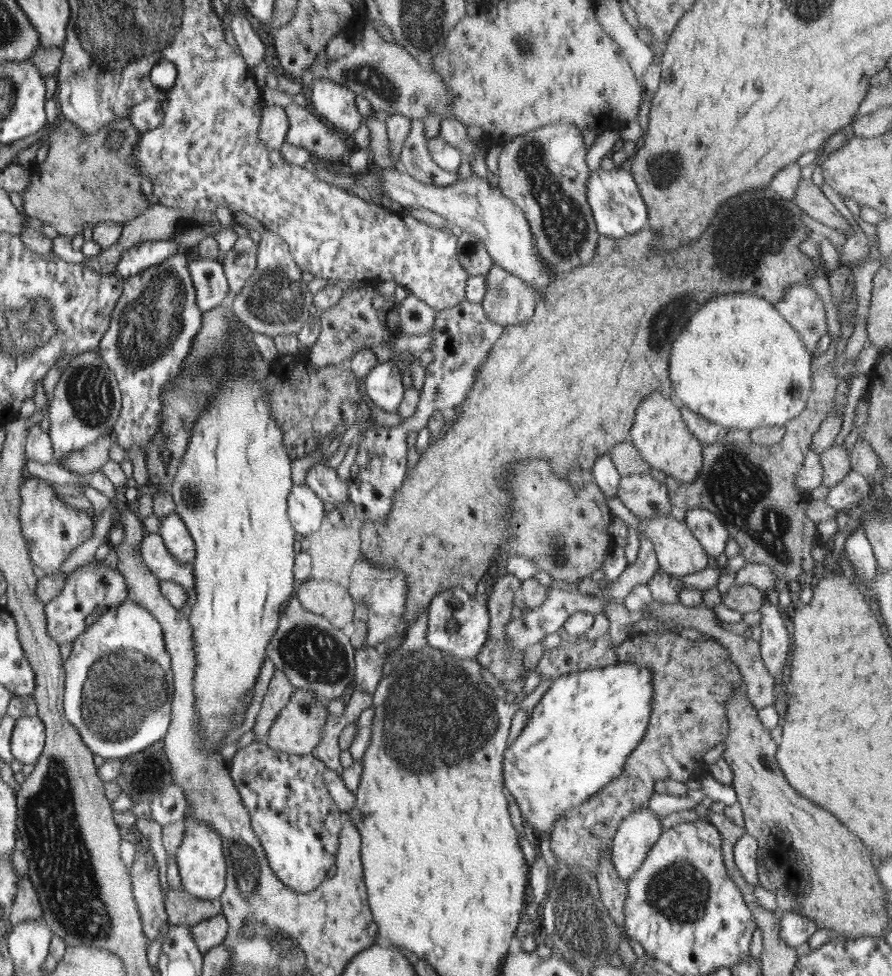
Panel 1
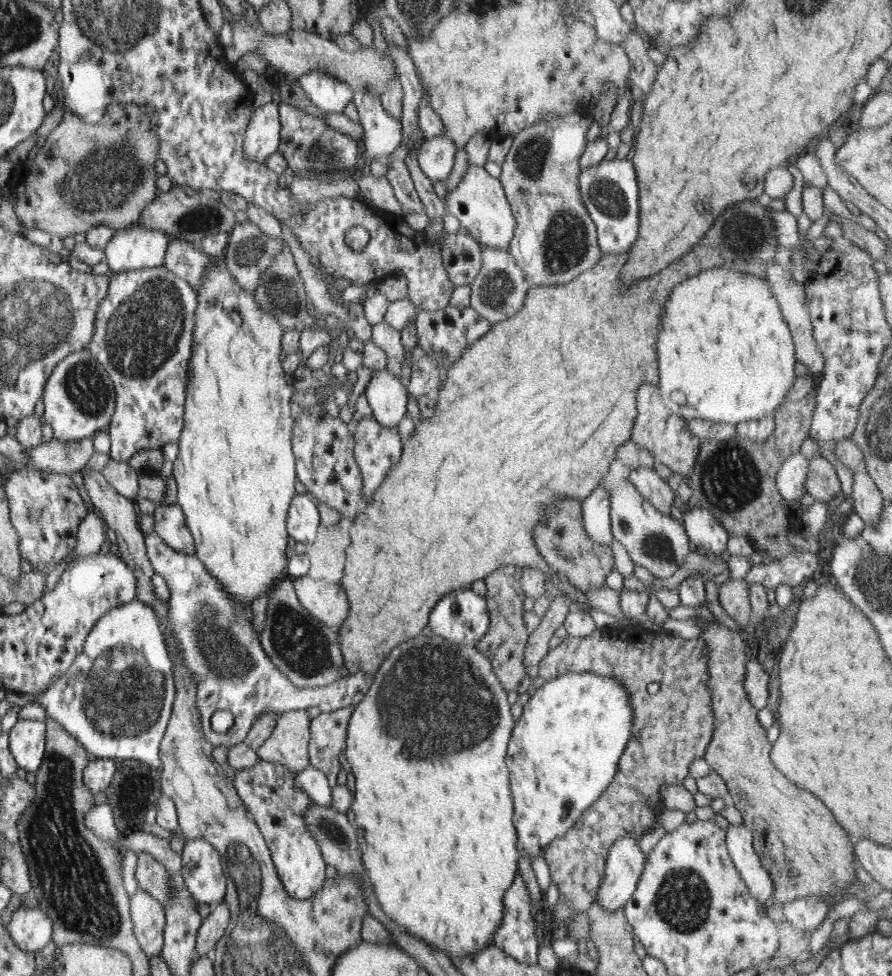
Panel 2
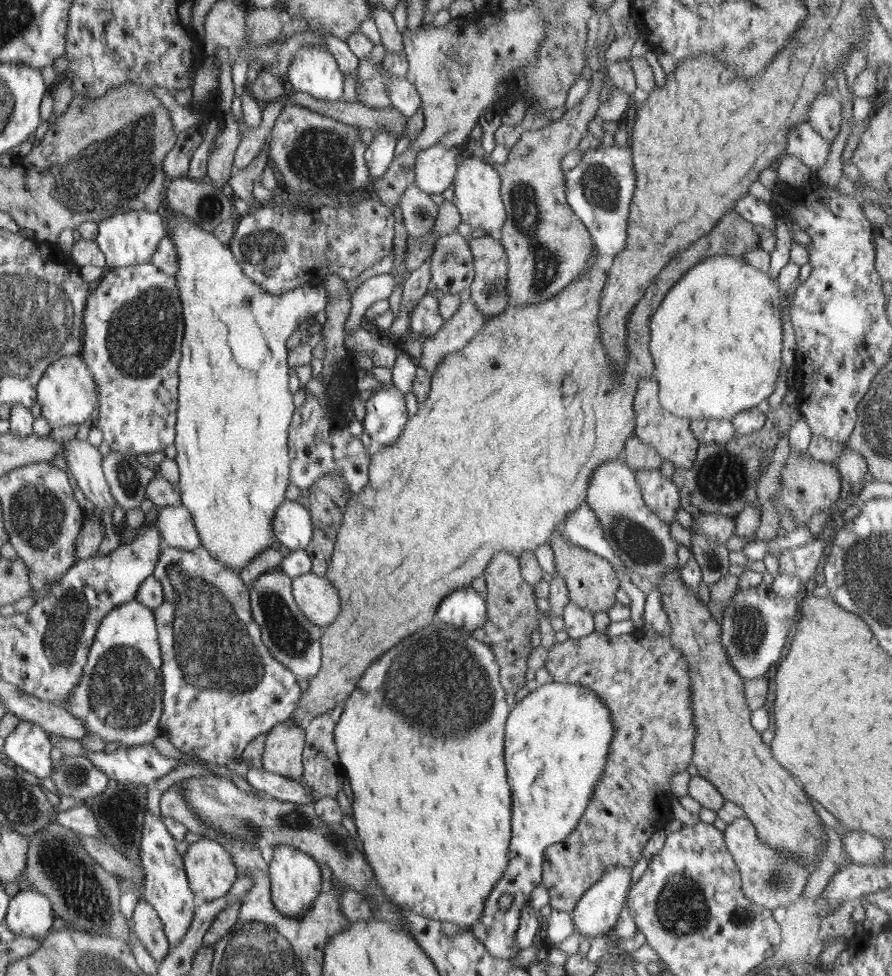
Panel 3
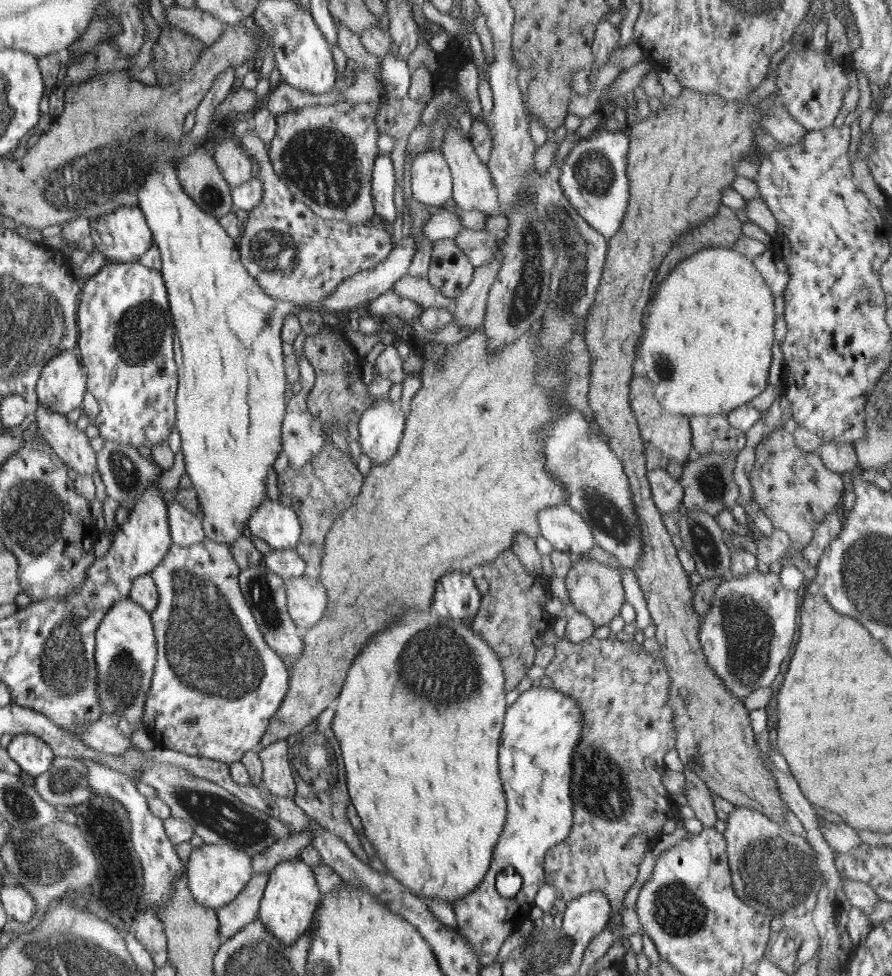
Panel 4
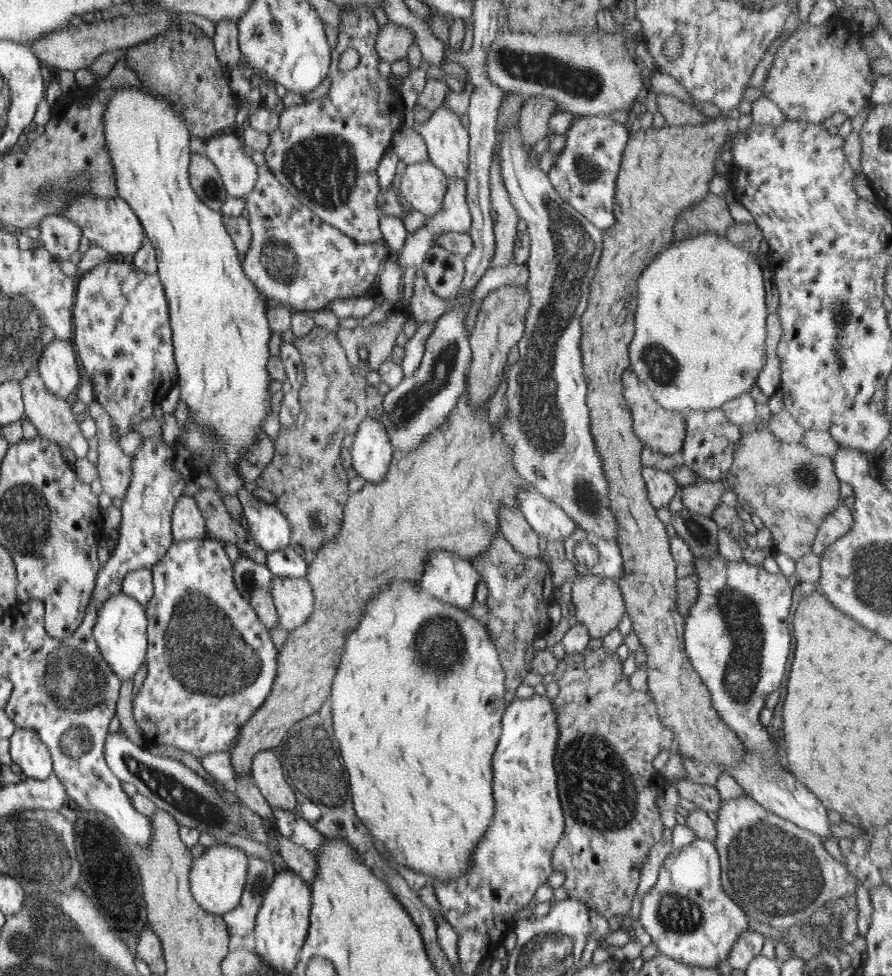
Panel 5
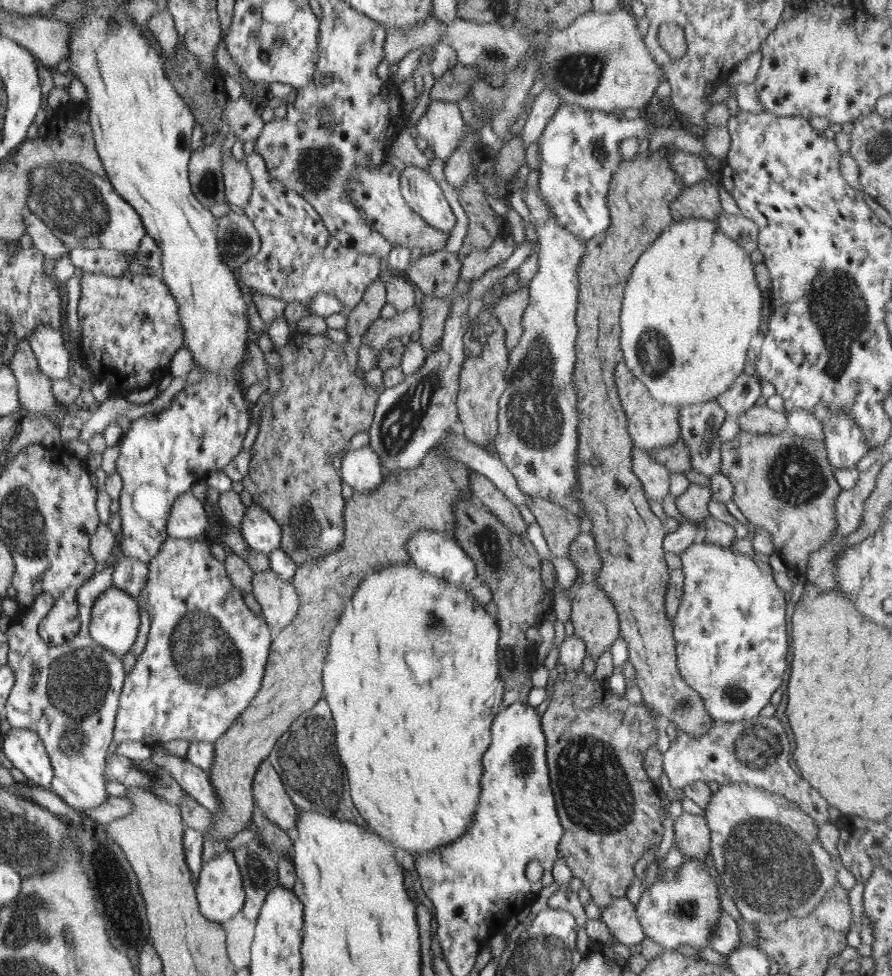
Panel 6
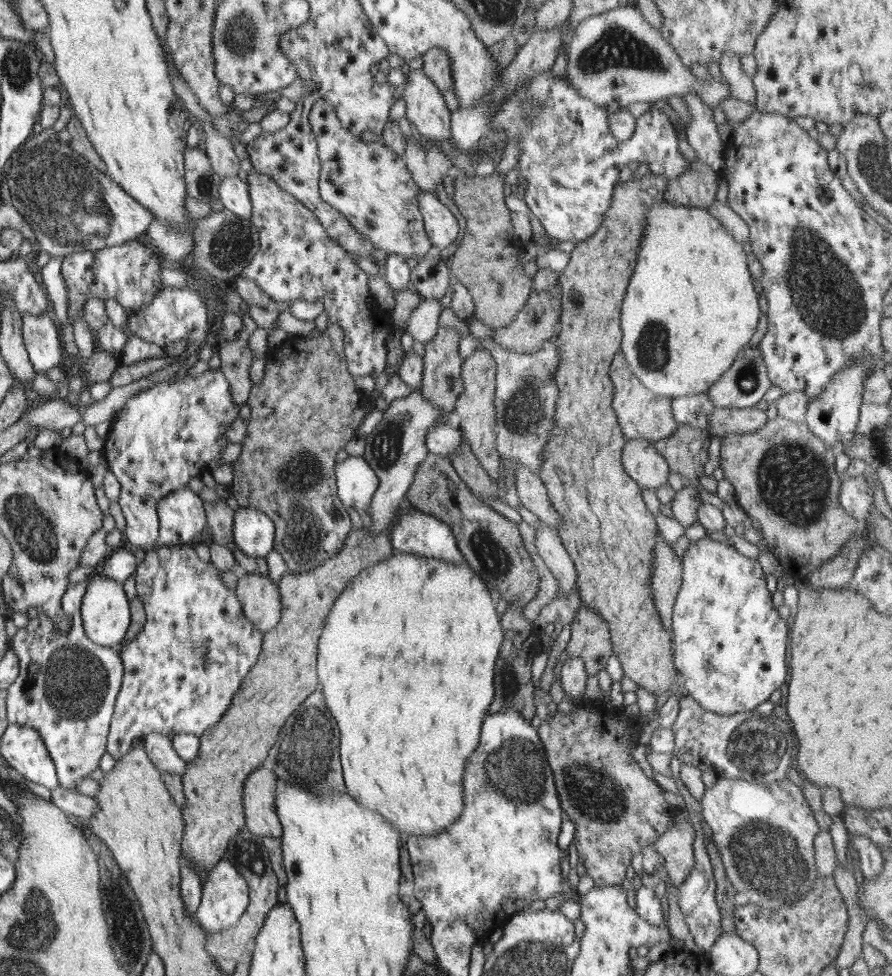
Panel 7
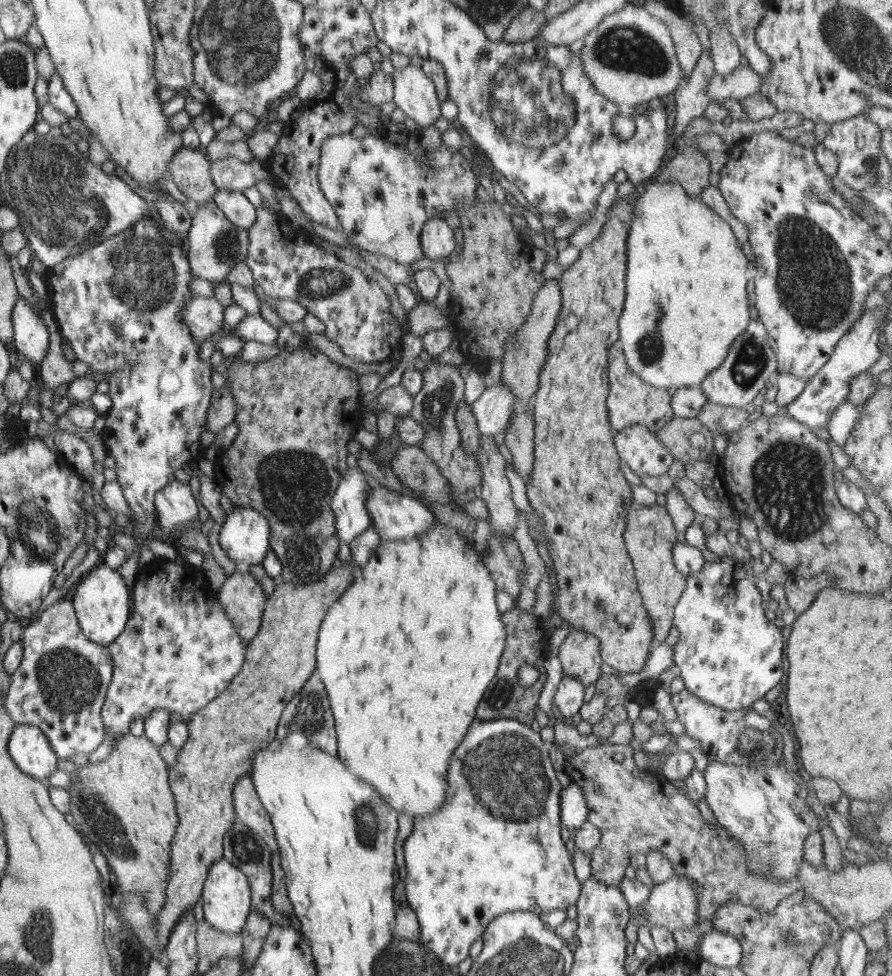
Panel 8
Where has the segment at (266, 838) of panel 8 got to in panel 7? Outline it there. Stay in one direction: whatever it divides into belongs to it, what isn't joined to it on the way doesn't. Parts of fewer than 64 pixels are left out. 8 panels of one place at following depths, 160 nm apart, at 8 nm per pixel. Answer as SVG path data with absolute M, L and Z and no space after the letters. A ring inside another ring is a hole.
M266 764L252 771L244 782L245 824L251 833L260 837L280 837L283 834L274 799L276 780L273 769Z

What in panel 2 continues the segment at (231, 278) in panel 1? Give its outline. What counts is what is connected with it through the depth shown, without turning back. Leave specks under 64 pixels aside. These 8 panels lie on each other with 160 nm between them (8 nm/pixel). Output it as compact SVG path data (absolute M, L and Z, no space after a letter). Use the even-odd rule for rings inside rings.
M247 220L236 223L229 233L224 265L242 290L252 293L259 285L261 274L282 252L283 239L266 237L260 227Z

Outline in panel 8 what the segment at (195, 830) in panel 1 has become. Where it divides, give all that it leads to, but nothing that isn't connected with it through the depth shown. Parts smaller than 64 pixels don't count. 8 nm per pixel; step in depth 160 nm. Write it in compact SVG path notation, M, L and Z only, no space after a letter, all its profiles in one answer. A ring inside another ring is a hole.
M224 858L217 860L209 868L201 897L206 922L222 933L242 933L251 912L251 888L247 876L237 866Z

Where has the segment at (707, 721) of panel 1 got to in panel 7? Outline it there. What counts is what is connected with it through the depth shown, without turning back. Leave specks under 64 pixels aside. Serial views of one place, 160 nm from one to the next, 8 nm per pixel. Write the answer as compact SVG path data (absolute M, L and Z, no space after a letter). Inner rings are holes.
M603 704L598 706L575 707L568 714L559 710L550 713L550 720L542 721L537 733L541 738L547 761L549 762L558 799L563 814L575 826L573 844L578 851L579 864L583 864L581 871L593 878L596 887L622 885L627 878L628 867L633 856L644 846L652 844L664 834L676 816L679 809L668 803L662 793L662 788L642 771L638 762L630 752L630 744L637 743L641 729L637 729L630 718L626 722L618 720L619 708Z

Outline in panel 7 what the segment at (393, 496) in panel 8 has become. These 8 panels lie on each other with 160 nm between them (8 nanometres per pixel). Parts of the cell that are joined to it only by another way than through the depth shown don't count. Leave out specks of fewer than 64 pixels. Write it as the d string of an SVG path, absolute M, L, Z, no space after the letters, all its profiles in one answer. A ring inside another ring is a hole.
M408 505L395 519L395 525L391 528L391 543L395 551L401 553L412 553L426 558L437 558L453 564L464 564L464 555L458 548L452 529L439 518L426 514L415 507Z

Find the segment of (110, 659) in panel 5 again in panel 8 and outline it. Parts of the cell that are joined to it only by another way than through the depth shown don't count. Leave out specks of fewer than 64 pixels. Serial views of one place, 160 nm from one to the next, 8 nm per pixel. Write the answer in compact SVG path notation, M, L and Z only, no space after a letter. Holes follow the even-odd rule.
M98 564L81 577L71 594L73 605L84 633L100 646L108 647L121 636L130 616L130 594L116 569Z

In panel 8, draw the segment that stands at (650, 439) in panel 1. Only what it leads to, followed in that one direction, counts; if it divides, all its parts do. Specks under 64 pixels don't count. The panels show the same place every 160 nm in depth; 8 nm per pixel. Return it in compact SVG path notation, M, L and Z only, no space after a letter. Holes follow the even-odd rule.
M610 345L607 361L609 366L609 395L607 409L610 424L615 431L622 430L627 426L637 424L638 426L649 427L656 434L665 424L674 417L671 407L672 393L655 386L648 385L633 370L627 367L625 356L620 347Z

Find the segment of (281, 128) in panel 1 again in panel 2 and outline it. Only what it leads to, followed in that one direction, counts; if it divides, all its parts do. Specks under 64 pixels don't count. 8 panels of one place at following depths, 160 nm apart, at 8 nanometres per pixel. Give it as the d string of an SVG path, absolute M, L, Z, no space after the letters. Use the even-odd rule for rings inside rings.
M279 103L257 107L244 135L243 153L248 160L264 163L277 151L281 137Z

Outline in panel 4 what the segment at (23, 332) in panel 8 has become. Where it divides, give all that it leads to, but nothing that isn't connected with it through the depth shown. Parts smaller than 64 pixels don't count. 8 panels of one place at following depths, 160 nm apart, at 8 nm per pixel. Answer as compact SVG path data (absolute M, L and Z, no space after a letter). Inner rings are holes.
M65 350L53 357L42 369L36 390L39 404L45 406L47 410L66 415L74 408L82 408L82 398L86 394L86 372L78 362L76 352Z

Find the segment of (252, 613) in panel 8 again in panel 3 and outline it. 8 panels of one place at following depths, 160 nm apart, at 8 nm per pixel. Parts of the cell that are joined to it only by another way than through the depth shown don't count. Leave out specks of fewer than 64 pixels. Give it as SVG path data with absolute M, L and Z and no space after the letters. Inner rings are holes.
M312 571L301 574L293 578L291 587L301 613L311 623L326 628L340 614L339 594L326 575L317 575Z

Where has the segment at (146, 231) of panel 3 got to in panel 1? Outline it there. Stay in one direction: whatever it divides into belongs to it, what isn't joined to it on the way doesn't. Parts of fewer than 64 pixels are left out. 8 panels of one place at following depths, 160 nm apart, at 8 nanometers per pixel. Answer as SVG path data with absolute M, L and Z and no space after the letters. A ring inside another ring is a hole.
M169 239L140 243L124 252L116 264L116 273L125 280L144 272L151 266L161 265L181 249L176 242L170 242Z

